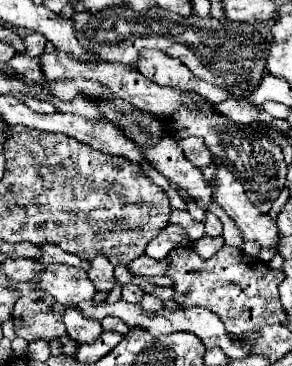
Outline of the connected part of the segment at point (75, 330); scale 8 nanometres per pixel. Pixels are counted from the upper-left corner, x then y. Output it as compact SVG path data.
M66 308L64 324L68 328L68 336L74 338L78 344L92 344L102 334L100 322L80 316L80 312L76 312L76 308Z

